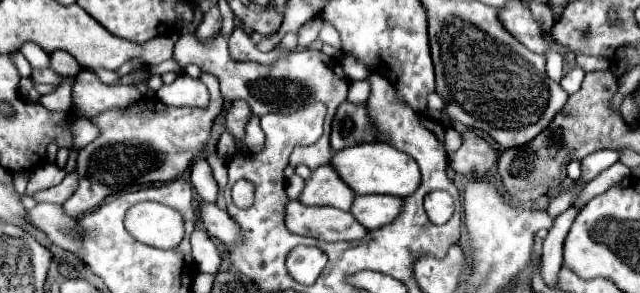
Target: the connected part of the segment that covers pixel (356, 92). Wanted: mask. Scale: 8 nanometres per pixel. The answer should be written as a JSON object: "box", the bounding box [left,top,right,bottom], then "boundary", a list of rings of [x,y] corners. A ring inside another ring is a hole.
{"box":[347,81,371,105],"boundary":[[[351,81],[347,101],[357,103],[357,105],[359,105],[359,103],[365,103],[365,101],[367,101],[367,97],[369,97],[369,91],[371,91],[369,81]]]}

